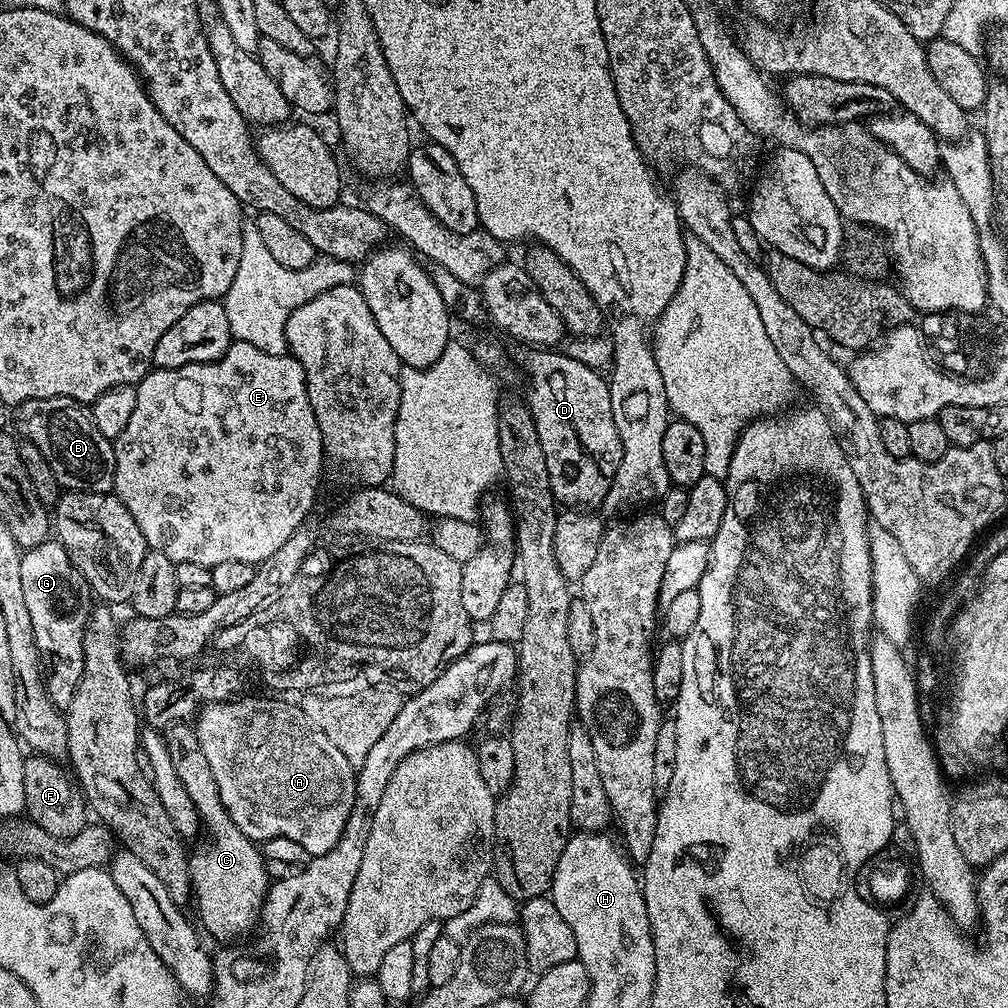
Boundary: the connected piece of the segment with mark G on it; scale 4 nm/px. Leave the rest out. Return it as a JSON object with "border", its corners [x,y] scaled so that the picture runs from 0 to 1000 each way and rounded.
{"border":[[[49,534],[44,537],[43,540],[34,542],[33,544],[27,545],[24,548],[24,553],[22,554],[22,582],[24,586],[24,591],[26,592],[26,601],[30,601],[30,617],[34,621],[34,637],[38,641],[40,646],[40,654],[42,656],[43,666],[46,668],[44,672],[44,680],[48,686],[48,691],[50,696],[54,696],[54,700],[61,704],[65,704],[69,700],[70,694],[73,692],[73,685],[77,685],[77,673],[81,673],[81,657],[83,656],[83,646],[81,645],[81,633],[83,632],[83,626],[87,620],[87,614],[91,608],[93,602],[93,595],[90,590],[88,590],[89,584],[87,578],[82,575],[79,568],[76,567],[75,563],[69,558],[69,554],[65,550],[65,546],[58,539],[55,535]]]}

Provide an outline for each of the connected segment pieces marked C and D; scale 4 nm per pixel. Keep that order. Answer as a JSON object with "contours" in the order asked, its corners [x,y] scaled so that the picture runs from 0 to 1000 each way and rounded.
{"contours":[[[[187,716],[171,718],[162,723],[161,729],[169,756],[173,756],[173,768],[181,772],[181,780],[188,796],[192,796],[200,818],[199,837],[187,850],[192,898],[198,908],[197,920],[203,926],[206,924],[212,932],[222,933],[218,935],[237,934],[234,933],[237,929],[255,920],[262,888],[268,880],[268,870],[262,861],[262,852],[258,850],[258,841],[255,834],[240,827],[240,823],[232,819],[228,808],[224,808],[224,800],[220,800],[220,792],[216,788],[216,776],[212,776],[208,756],[204,756],[204,747],[200,745],[200,736],[196,736],[193,721]]],[[[528,343],[520,347],[516,357],[514,353],[514,361],[519,376],[520,373],[524,376],[522,400],[534,427],[534,438],[538,438],[538,450],[542,450],[542,466],[546,469],[546,482],[553,501],[567,506],[583,506],[598,501],[609,478],[609,470],[613,470],[613,462],[617,458],[617,438],[613,435],[613,423],[609,423],[603,377],[595,374],[592,366],[565,355],[560,347]]]]}

